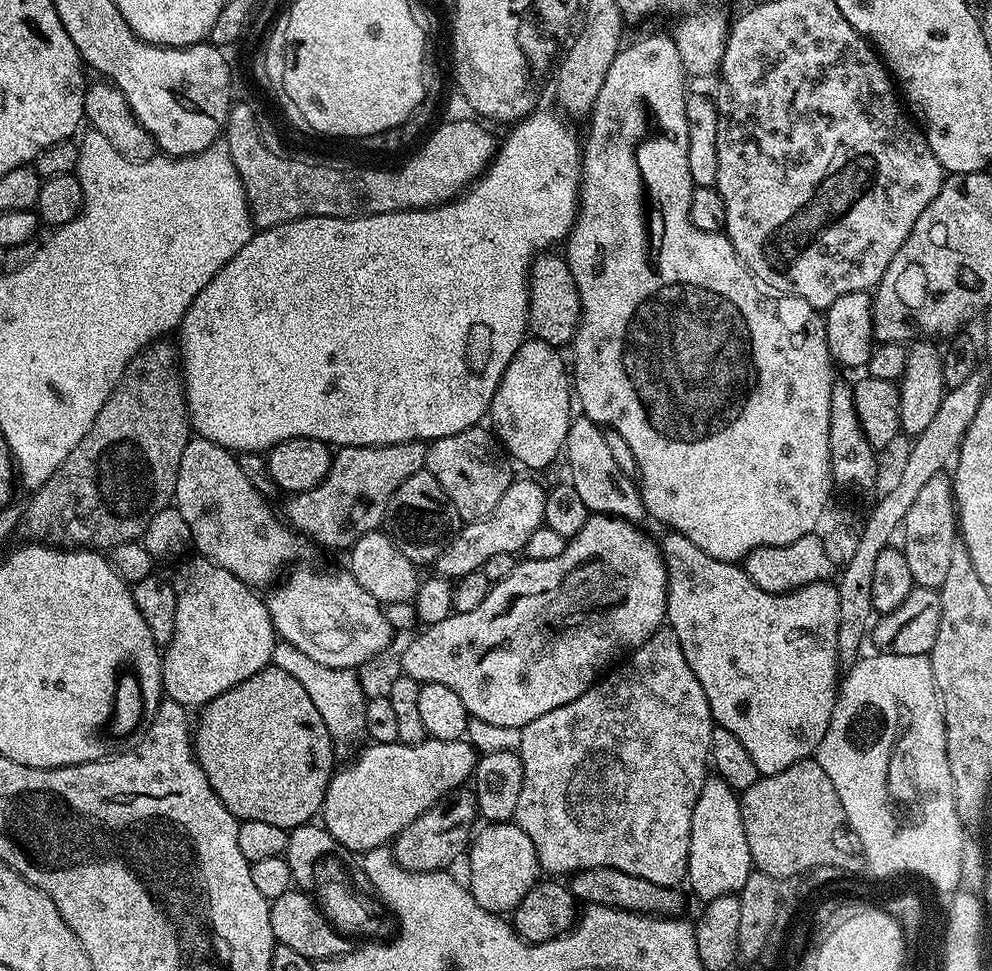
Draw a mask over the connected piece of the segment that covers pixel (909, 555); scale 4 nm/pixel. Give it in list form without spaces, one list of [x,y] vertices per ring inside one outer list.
[[[941,474],[930,478],[922,486],[916,501],[910,506],[902,525],[904,544],[902,551],[910,566],[912,582],[918,588],[939,589],[946,582],[946,573],[950,567],[950,558],[954,546],[958,543],[958,513],[956,511],[956,493],[952,491],[952,476]]]

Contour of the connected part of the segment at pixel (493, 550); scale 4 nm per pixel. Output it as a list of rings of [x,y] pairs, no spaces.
[[[513,479],[506,494],[502,494],[498,506],[494,506],[486,518],[467,521],[446,546],[446,550],[442,550],[442,554],[434,561],[435,575],[455,582],[461,576],[481,571],[493,554],[523,553],[526,542],[530,542],[530,534],[543,525],[547,497],[545,485],[540,485],[538,481]]]

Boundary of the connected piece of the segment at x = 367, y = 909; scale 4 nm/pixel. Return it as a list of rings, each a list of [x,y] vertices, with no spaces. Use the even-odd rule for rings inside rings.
[[[337,840],[328,851],[320,852],[313,861],[312,877],[307,891],[314,897],[324,919],[337,929],[341,936],[361,936],[364,942],[387,942],[395,937],[398,925],[391,910],[367,886],[368,876],[353,869],[355,857]]]

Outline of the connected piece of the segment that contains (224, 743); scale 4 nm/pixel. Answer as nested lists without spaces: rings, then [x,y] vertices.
[[[269,666],[258,670],[238,686],[218,694],[210,703],[199,709],[200,721],[194,724],[196,761],[202,766],[214,794],[234,814],[237,820],[270,822],[291,830],[309,823],[312,816],[324,807],[324,795],[332,780],[332,744],[334,737],[326,730],[318,706],[310,702],[306,686],[286,674],[286,670]]]

